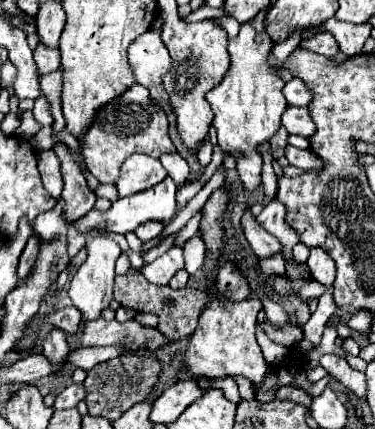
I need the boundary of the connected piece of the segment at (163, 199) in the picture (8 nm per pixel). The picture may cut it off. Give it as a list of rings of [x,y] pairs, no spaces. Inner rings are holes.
[[[166,177],[164,181],[160,181],[160,185],[154,185],[152,189],[144,189],[144,191],[134,193],[130,197],[118,199],[116,203],[112,203],[110,211],[96,211],[96,209],[92,209],[84,217],[80,217],[76,221],[76,225],[78,225],[80,231],[86,231],[88,227],[96,227],[96,229],[108,229],[108,231],[116,231],[116,233],[126,233],[126,231],[134,231],[136,227],[140,227],[140,225],[144,225],[148,221],[168,223],[178,213],[176,191],[178,191],[178,187],[174,185],[174,181],[170,177]]]

